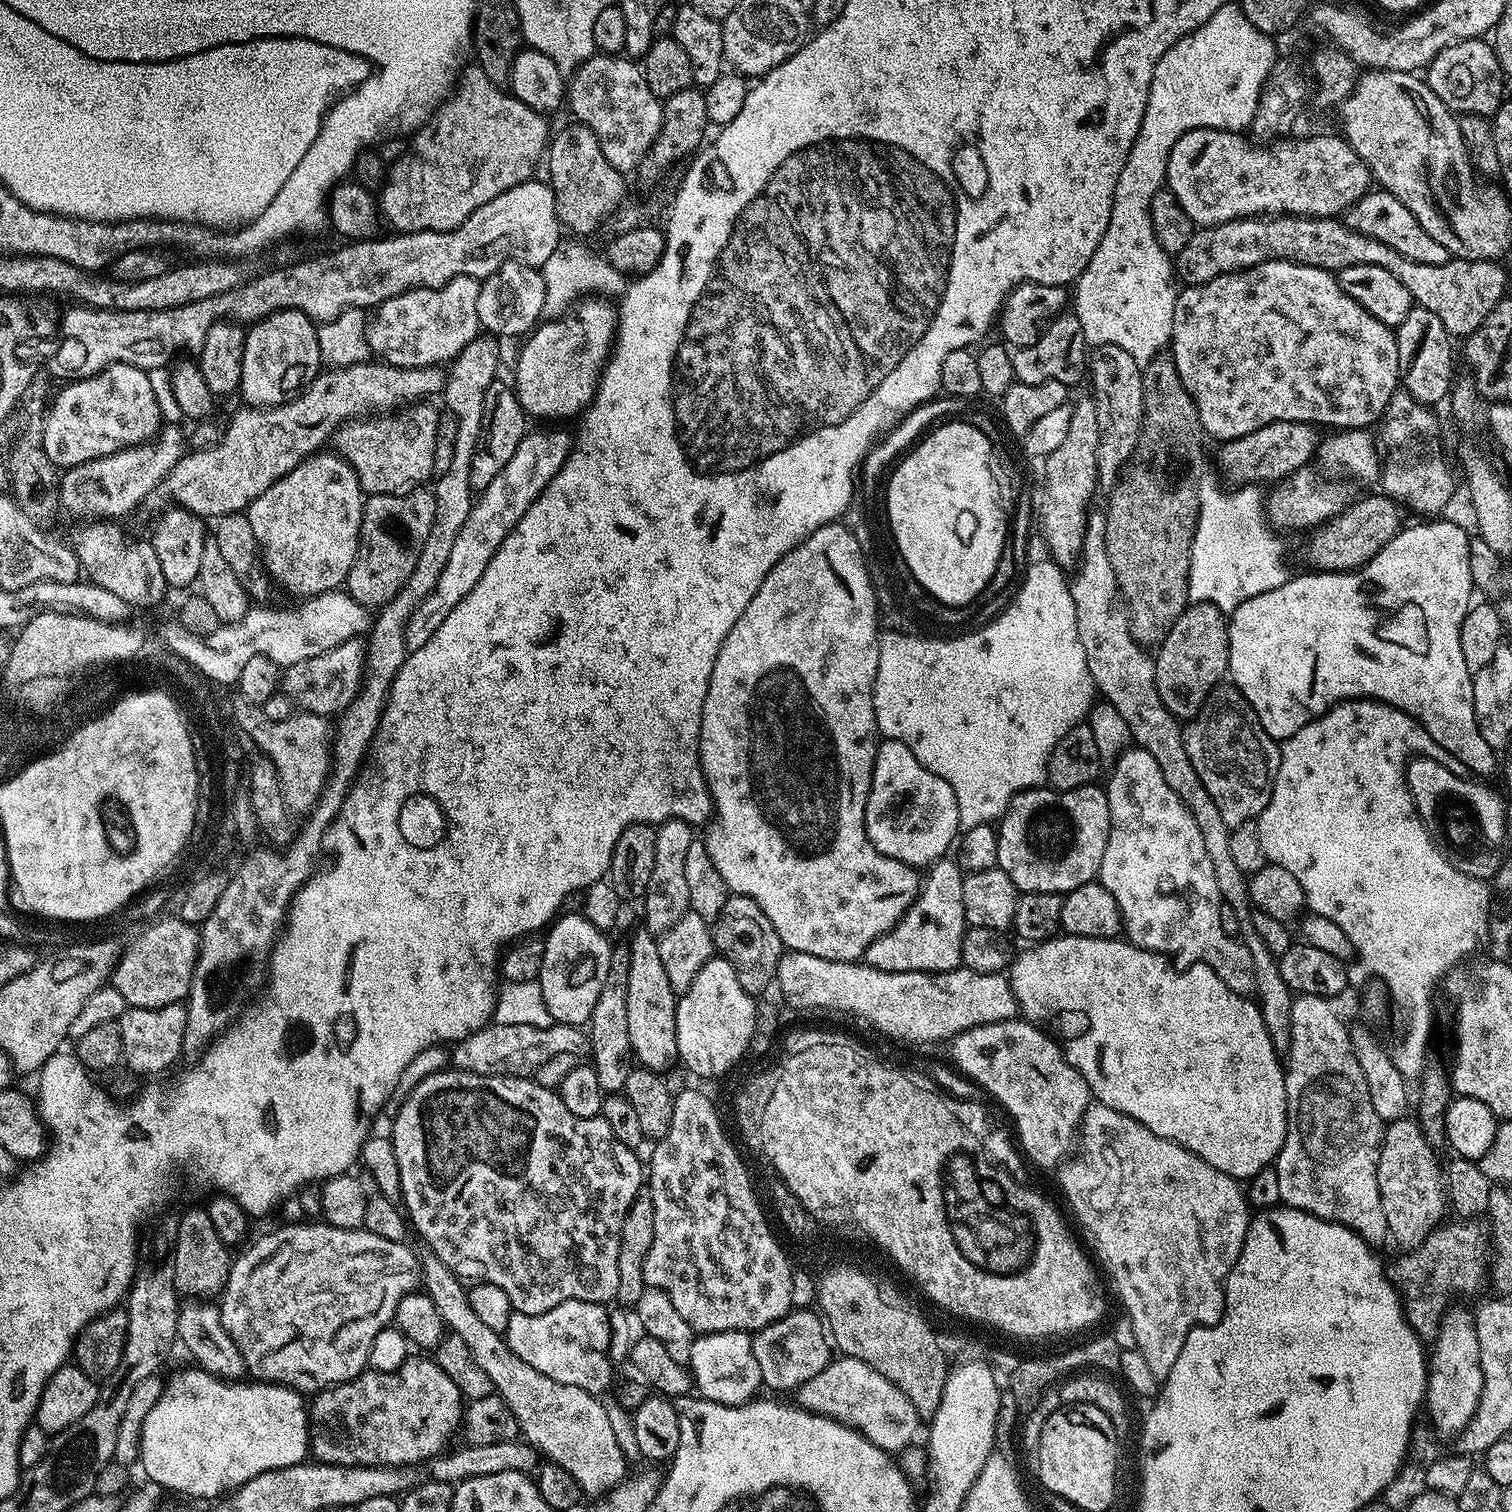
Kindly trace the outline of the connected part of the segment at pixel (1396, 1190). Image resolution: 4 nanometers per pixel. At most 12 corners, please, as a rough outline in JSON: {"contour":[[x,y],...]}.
{"contour":[[1415,1119],[1385,1127],[1388,1235],[1422,1246],[1445,1219],[1444,1168]]}

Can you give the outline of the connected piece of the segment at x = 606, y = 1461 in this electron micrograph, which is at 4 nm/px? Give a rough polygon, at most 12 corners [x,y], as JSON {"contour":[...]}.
{"contour":[[420,1262],[444,1327],[519,1435],[588,1498],[625,1479],[599,1395],[538,1374],[474,1314],[465,1281]]}

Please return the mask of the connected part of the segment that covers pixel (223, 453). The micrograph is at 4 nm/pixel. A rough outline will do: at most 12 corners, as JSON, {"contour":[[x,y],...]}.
{"contour":[[329,367],[185,451],[160,506],[244,512],[341,424],[439,397],[445,369]]}

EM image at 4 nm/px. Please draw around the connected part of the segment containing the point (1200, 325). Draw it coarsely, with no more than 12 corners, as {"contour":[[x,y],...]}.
{"contour":[[1333,273],[1185,287],[1170,354],[1205,433],[1367,429],[1395,331]]}

